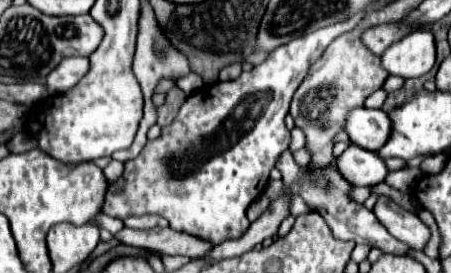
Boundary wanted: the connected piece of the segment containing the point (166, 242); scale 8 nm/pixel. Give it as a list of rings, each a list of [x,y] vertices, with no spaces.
[[[122,229],[116,239],[124,245],[152,249],[160,255],[188,255],[188,257],[202,257],[210,253],[214,247],[212,241],[202,241],[198,237],[190,237],[190,233],[178,233],[174,229],[150,229],[150,231],[136,231],[136,229]]]

